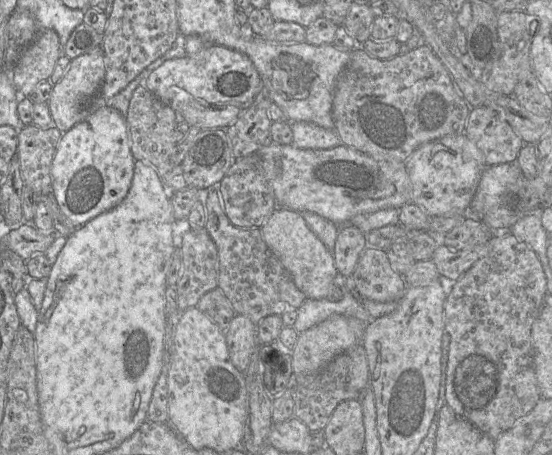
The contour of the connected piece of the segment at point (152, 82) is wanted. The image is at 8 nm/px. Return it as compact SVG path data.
M210 44L207 46L208 58L205 62L196 62L194 59L184 56L166 60L153 70L144 80L143 85L159 99L165 96L171 87L178 87L198 100L208 103L236 103L240 106L248 105L261 87L261 78L251 60L241 52L226 48L221 45Z

